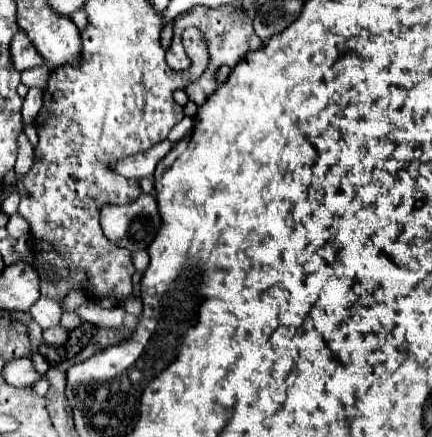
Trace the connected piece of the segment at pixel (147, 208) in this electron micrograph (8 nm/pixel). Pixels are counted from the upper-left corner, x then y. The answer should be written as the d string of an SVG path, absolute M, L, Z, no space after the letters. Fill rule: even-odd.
M141 195L129 205L105 205L101 229L105 237L129 251L147 249L159 227L159 211L153 195Z

